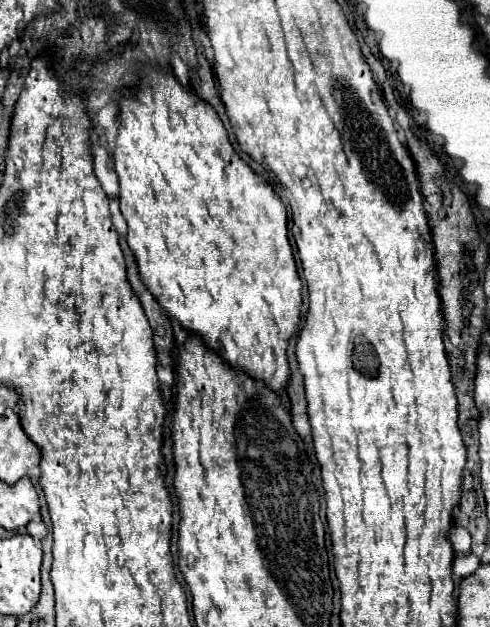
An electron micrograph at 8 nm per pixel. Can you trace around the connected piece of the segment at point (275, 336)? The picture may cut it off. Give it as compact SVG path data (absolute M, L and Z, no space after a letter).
M144 68L142 76L144 76L144 84L140 84L136 90L138 100L122 98L120 130L118 130L118 138L116 138L116 150L114 150L114 168L116 168L116 174L120 178L120 210L122 210L126 224L128 224L126 242L128 242L130 250L134 252L134 260L138 264L138 274L142 278L142 284L146 288L150 288L152 296L156 298L160 308L166 310L166 314L170 318L178 320L186 332L190 332L190 334L194 332L194 336L200 336L200 340L212 352L222 356L222 360L228 366L248 374L254 380L264 380L264 384L270 390L280 394L286 390L286 386L290 382L290 368L288 368L286 350L288 350L290 338L298 332L300 310L302 310L302 282L298 278L292 246L288 242L286 206L274 194L272 186L266 184L260 176L256 176L250 170L250 166L246 162L242 162L240 156L234 152L222 120L218 118L218 114L214 112L214 108L210 104L200 100L194 90L182 88L182 84L176 80L176 76L170 70Z

